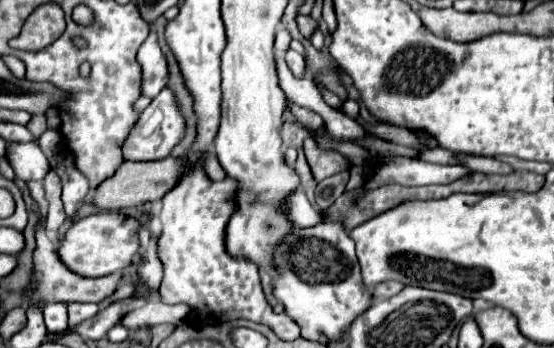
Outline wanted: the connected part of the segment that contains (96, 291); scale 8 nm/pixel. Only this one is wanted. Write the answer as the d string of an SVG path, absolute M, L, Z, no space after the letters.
M39 222L35 224L35 239L35 272L41 272L41 280L31 282L31 286L33 286L29 290L31 304L37 304L41 308L47 302L95 302L97 304L97 302L109 298L117 290L117 284L121 280L121 272L113 272L113 274L101 276L101 278L85 278L85 276L71 272L61 262L55 242L49 240L49 236L45 234L45 228Z

